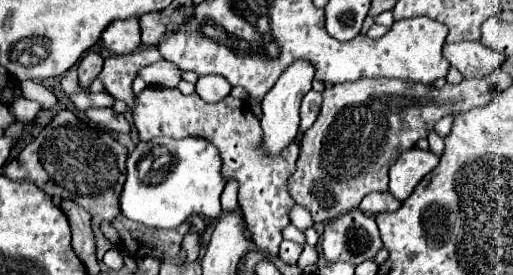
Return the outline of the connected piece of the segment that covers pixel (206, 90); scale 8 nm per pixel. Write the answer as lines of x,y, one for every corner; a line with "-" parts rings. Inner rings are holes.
218,75
200,77
196,83
196,93
208,103
216,103
216,101
228,97
230,89
232,89
232,85
224,77
218,77

